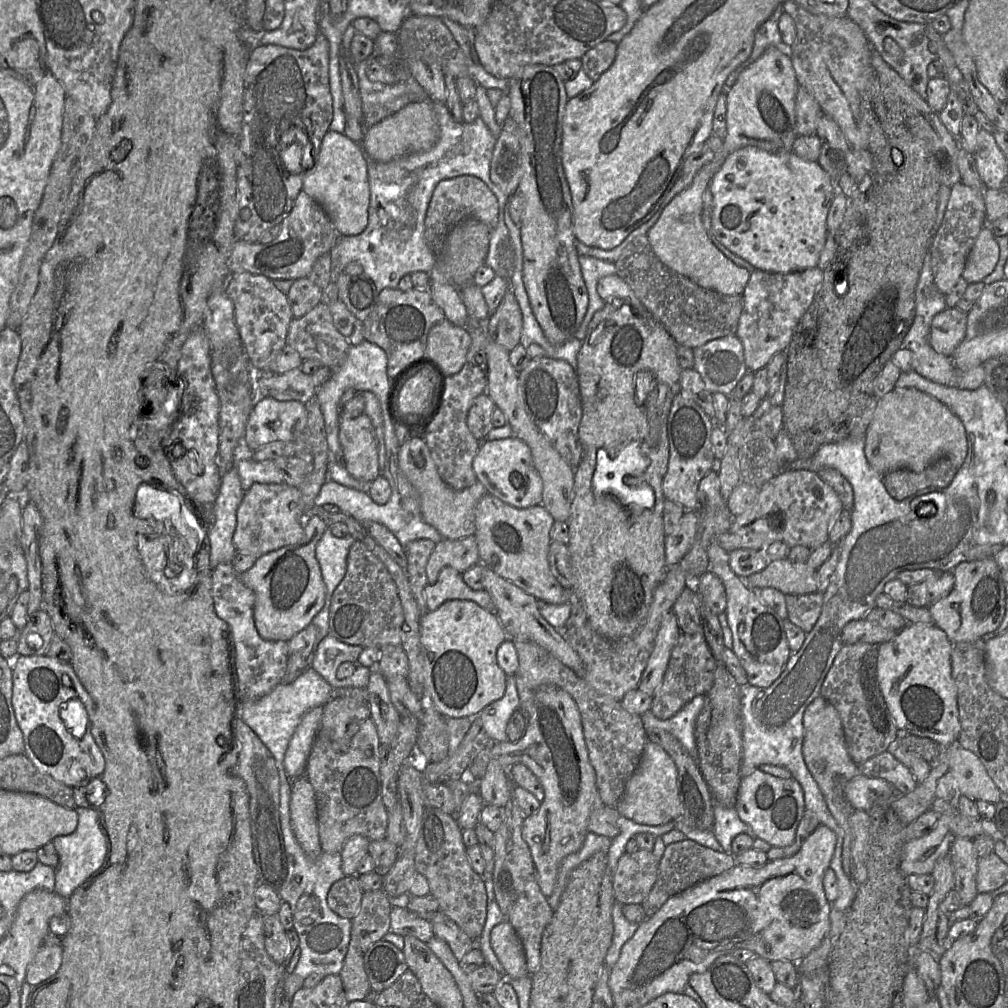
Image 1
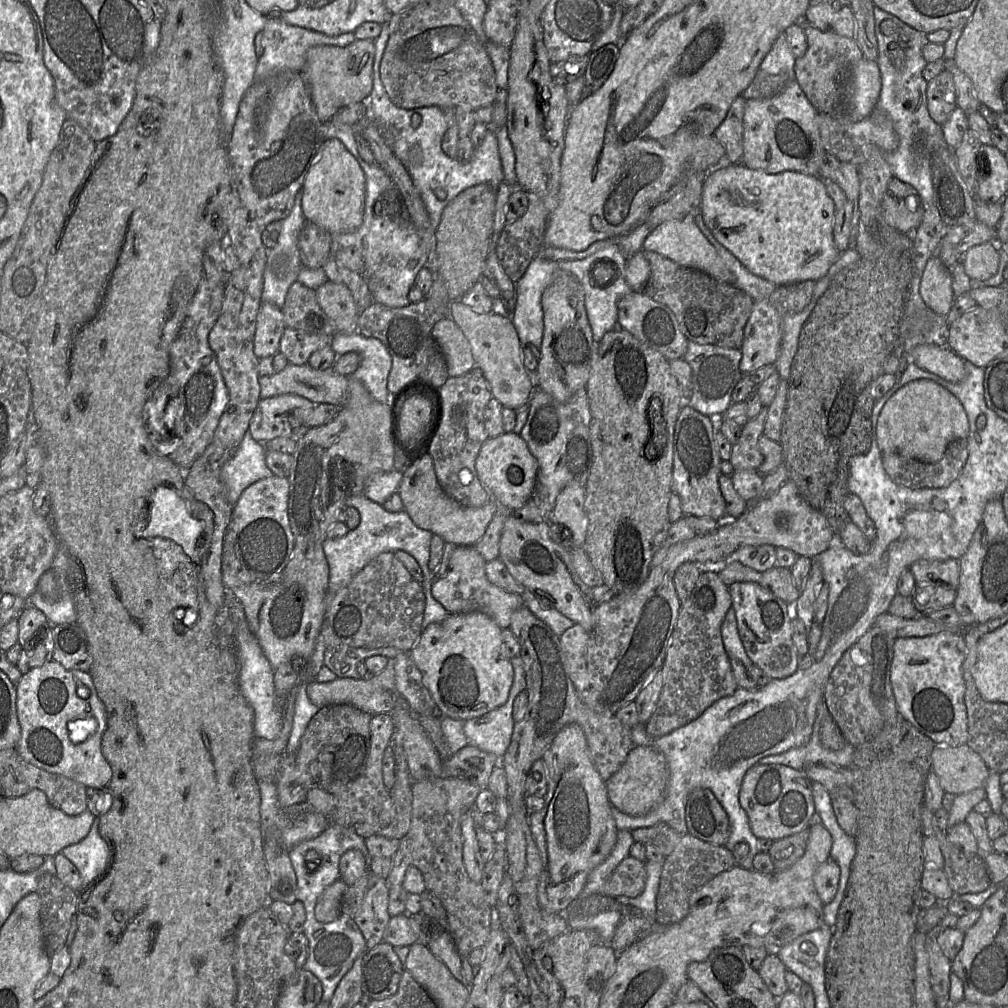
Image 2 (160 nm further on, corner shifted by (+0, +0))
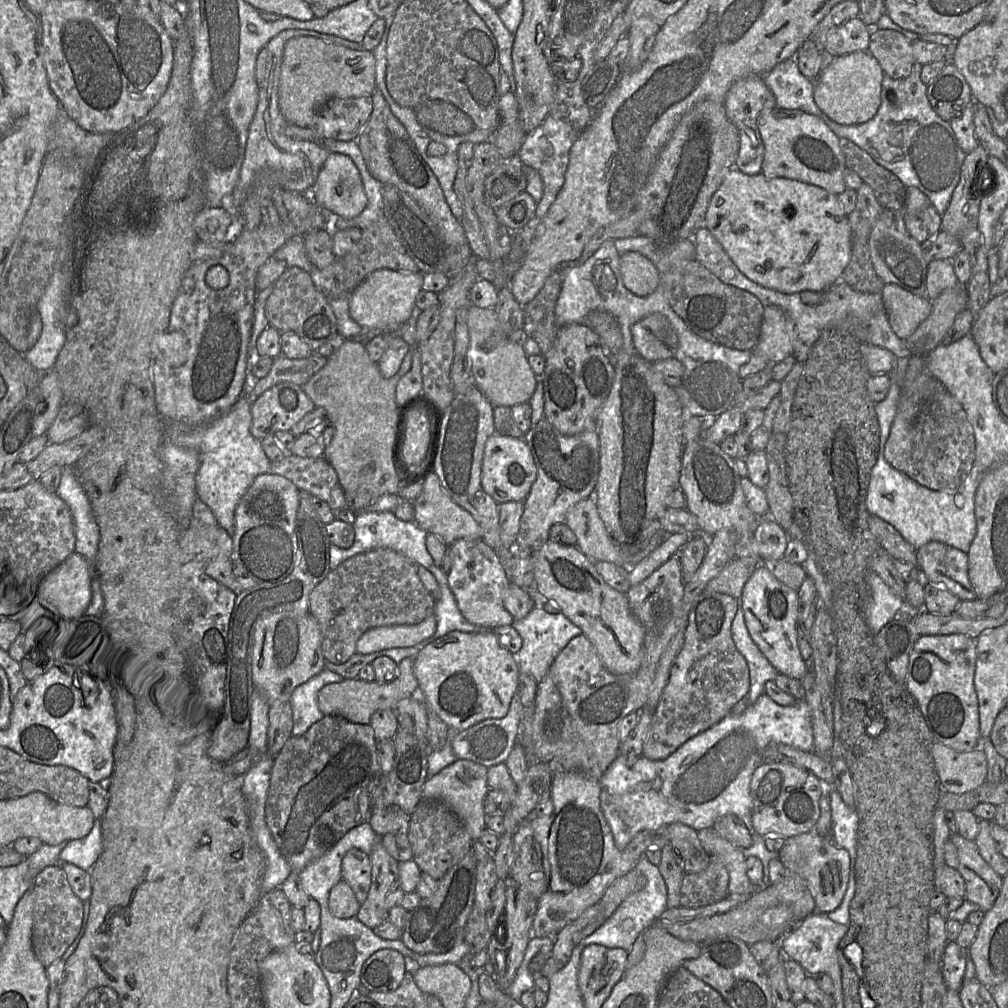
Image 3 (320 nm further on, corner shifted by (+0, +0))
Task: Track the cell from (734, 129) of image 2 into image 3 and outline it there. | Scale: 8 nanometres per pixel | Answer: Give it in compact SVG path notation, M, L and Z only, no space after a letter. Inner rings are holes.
M748 75L739 79L732 84L724 101L726 116L737 128L740 138L739 151L734 168L748 175L761 173L764 157L764 145L757 126L758 116L762 111L774 108L776 104L773 93L766 86L762 77Z

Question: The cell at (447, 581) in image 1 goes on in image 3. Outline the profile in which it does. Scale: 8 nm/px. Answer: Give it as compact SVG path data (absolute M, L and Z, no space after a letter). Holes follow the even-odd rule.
M458 539L449 547L452 566L447 574L448 585L463 617L471 624L491 630L511 626L514 619L503 604L509 580L494 550L482 539Z

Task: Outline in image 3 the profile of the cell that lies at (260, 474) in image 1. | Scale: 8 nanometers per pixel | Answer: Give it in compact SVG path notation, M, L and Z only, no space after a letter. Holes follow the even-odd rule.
M243 394L227 413L207 426L195 429L165 427L167 440L199 454L200 465L195 474L196 494L230 535L235 531L235 510L239 501L258 475L271 473L271 462L262 448L261 440L251 434L251 404L248 395Z

